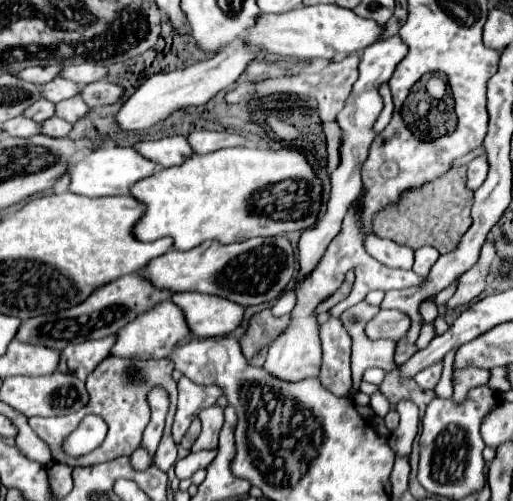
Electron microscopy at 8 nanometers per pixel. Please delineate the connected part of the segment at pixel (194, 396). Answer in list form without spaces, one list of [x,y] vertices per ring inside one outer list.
[[[187,377],[179,379],[179,401],[177,401],[177,415],[173,423],[173,439],[179,444],[189,429],[193,417],[197,417],[199,409],[213,405],[221,397],[221,389],[215,385],[195,385]]]

